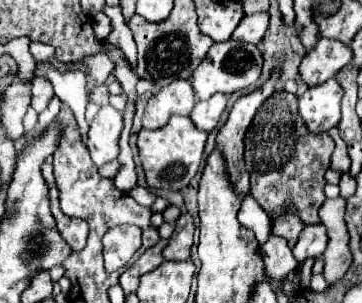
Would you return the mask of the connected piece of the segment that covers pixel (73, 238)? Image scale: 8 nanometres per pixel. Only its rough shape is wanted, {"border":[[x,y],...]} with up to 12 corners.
{"border":[[42,167],[50,187],[52,211],[60,235],[80,251],[86,245],[88,223],[68,217],[58,205],[52,167]]}

